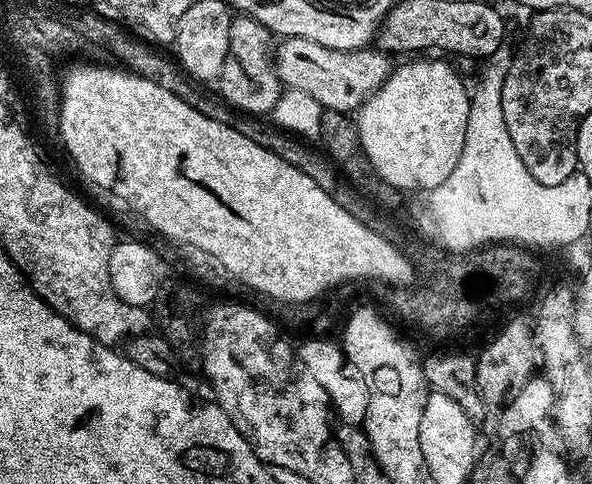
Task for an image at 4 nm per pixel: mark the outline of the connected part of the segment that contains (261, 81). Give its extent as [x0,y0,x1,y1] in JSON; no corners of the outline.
[219,17,283,116]

